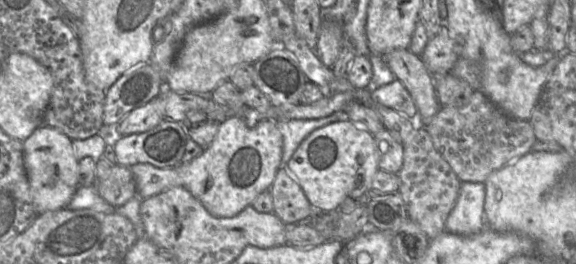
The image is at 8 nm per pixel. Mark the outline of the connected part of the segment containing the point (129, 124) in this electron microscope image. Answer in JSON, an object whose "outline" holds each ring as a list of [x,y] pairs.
{"outline":[[[158,95],[145,105],[129,112],[117,125],[120,136],[149,131],[159,125],[165,116],[165,99]]]}

